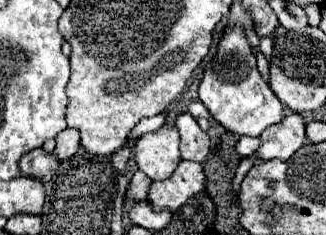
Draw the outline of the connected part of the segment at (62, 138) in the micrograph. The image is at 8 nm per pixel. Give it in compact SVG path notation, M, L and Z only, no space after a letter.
M65 129L57 135L57 147L55 147L55 155L59 161L67 161L71 159L77 149L79 149L79 133L75 129Z

